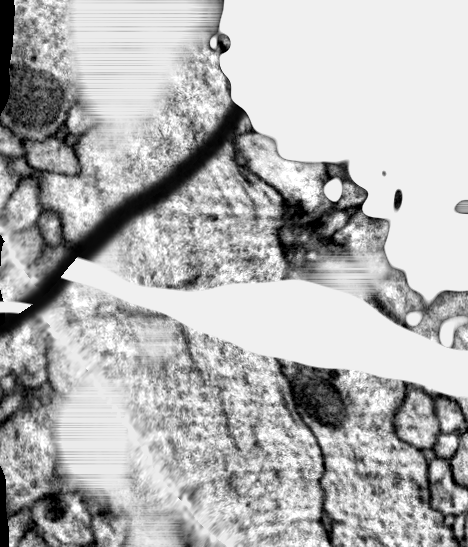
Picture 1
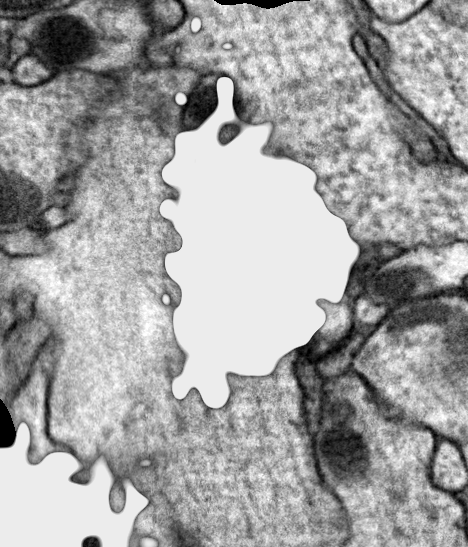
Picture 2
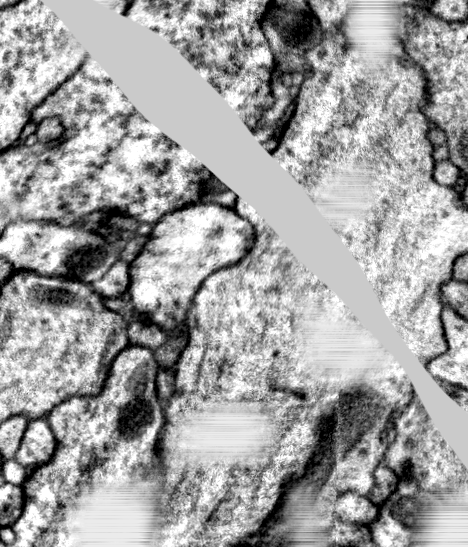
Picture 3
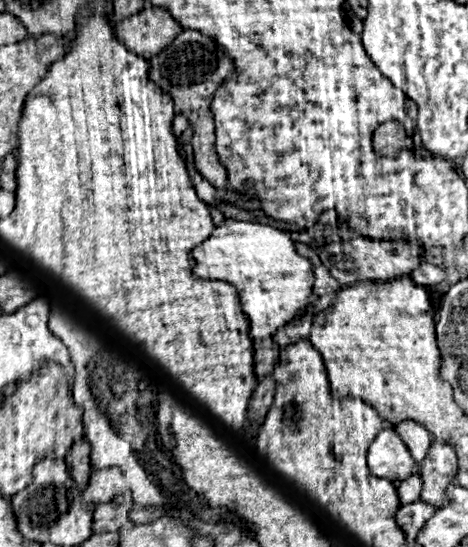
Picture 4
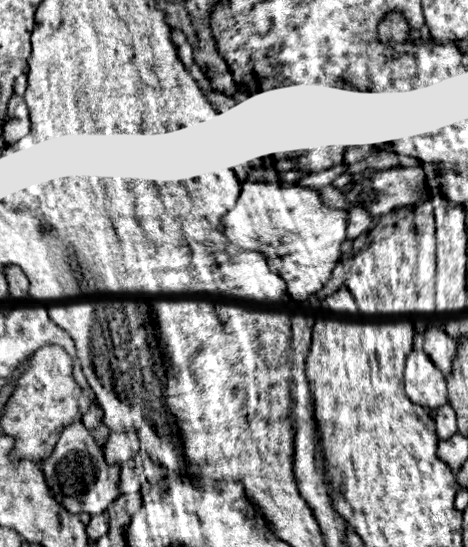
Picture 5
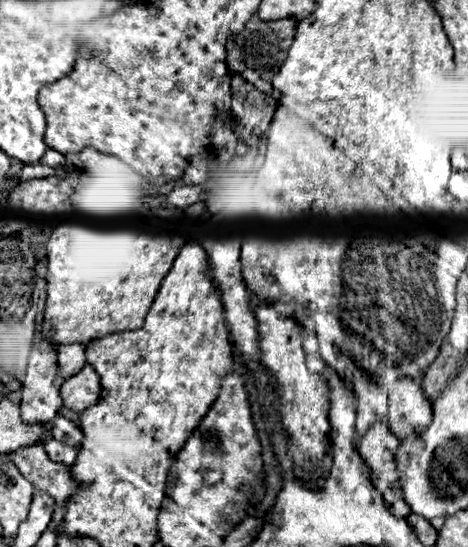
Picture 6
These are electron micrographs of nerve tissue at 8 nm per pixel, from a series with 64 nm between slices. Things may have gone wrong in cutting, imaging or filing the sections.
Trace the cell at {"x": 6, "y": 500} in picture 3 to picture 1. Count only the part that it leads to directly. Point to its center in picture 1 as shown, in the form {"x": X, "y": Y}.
{"x": 449, "y": 498}

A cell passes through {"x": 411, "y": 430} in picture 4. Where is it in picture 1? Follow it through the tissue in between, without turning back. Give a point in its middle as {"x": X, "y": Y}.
{"x": 451, "y": 417}

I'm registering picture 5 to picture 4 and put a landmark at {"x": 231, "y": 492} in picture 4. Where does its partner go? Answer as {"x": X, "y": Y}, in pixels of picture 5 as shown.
{"x": 234, "y": 466}

